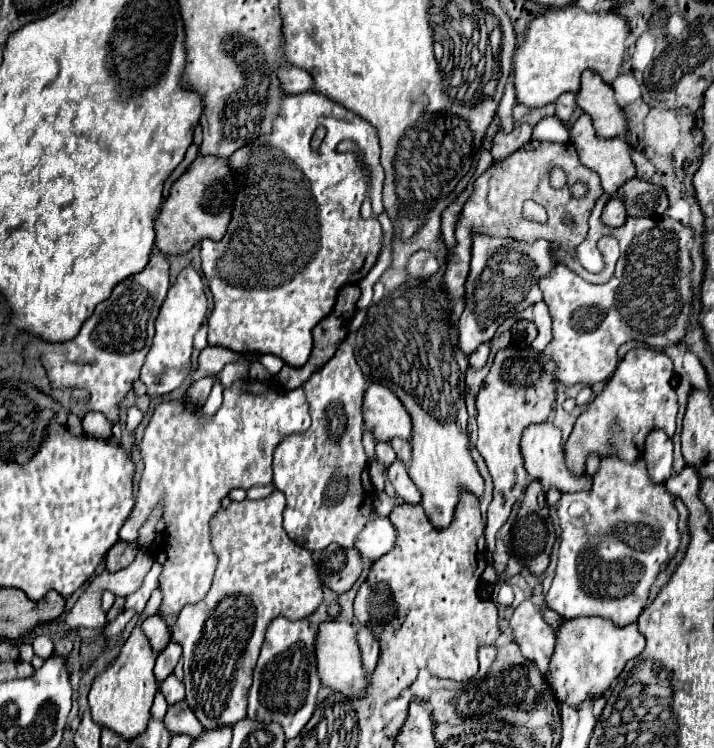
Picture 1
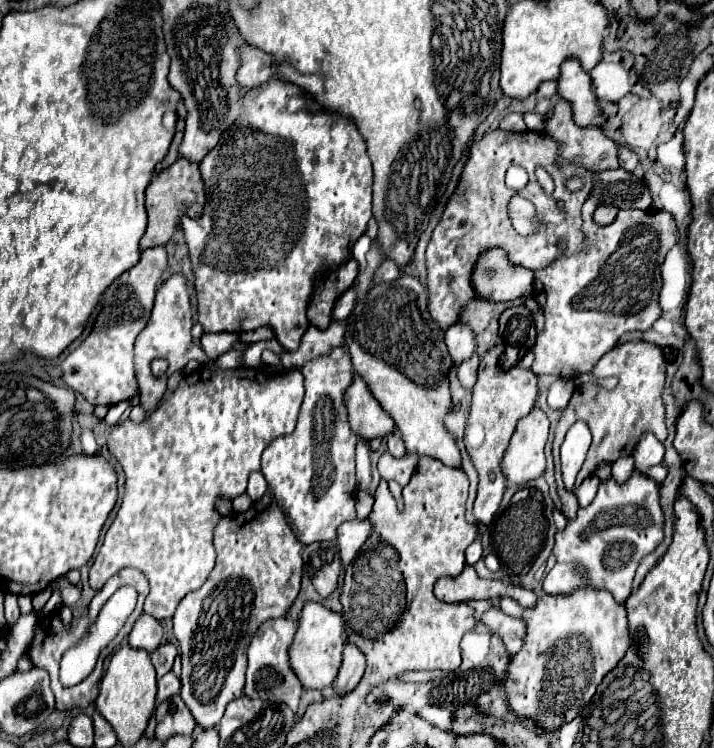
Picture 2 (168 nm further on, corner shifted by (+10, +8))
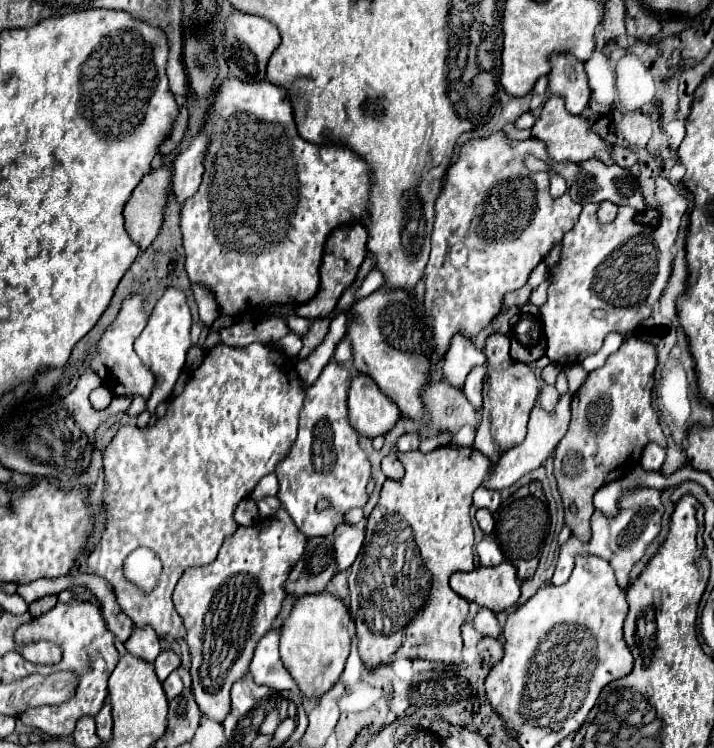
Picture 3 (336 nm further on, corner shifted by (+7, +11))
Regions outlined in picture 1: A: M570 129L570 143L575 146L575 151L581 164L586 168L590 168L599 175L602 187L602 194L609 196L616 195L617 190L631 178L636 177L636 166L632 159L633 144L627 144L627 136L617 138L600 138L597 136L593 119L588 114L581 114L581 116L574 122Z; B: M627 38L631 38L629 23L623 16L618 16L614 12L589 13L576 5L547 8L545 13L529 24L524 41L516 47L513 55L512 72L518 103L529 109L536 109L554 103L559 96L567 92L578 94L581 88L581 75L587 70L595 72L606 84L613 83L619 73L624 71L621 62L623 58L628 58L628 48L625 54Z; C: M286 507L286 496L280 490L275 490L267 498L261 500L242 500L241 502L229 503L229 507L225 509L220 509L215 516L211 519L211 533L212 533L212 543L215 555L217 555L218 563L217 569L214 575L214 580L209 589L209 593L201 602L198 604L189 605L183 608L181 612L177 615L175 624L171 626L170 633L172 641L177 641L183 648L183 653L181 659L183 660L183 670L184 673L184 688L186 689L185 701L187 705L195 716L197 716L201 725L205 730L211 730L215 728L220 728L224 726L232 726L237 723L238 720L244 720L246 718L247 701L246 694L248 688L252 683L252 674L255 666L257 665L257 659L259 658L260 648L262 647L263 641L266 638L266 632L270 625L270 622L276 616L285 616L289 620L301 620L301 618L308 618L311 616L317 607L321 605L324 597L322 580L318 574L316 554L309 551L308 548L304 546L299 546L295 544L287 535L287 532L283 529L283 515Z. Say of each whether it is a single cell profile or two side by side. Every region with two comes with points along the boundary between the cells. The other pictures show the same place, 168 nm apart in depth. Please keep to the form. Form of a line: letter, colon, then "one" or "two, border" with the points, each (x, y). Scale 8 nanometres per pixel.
A: one
B: one
C: one

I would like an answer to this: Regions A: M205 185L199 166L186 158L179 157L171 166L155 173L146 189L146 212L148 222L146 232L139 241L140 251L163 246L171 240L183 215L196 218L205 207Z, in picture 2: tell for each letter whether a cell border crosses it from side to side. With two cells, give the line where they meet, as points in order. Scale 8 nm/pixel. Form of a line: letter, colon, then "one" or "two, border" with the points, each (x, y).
A: one

